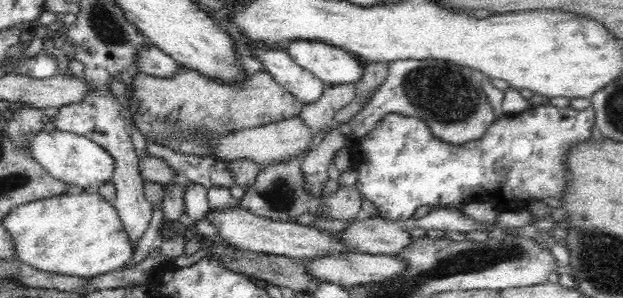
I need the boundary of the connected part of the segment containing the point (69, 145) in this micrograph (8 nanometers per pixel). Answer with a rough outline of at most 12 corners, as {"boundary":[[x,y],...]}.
{"boundary":[[67,131],[24,134],[24,151],[71,187],[112,181],[113,158]]}

